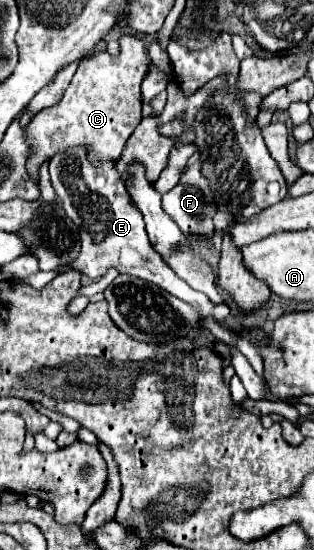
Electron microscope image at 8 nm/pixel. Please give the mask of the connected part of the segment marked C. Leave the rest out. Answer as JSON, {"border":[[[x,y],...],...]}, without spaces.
{"border":[[[136,36],[120,38],[120,54],[90,54],[84,58],[64,92],[64,98],[40,110],[26,130],[26,138],[30,142],[30,160],[28,172],[34,180],[38,180],[40,162],[52,158],[54,152],[64,150],[66,146],[82,144],[90,150],[90,160],[94,158],[110,158],[118,160],[130,134],[142,120],[142,98],[140,84],[148,74],[150,58],[146,54],[146,44]]]}

